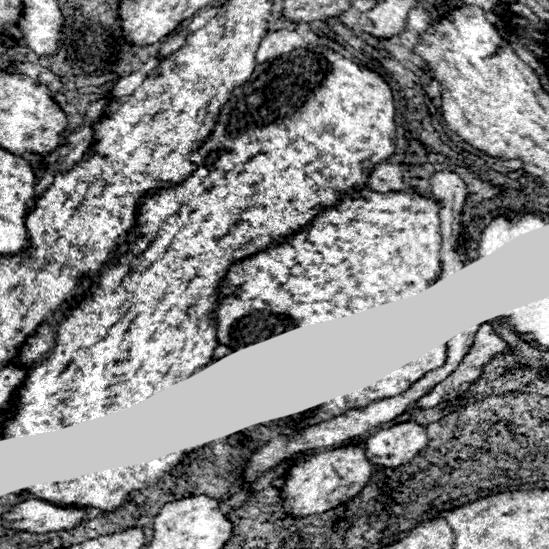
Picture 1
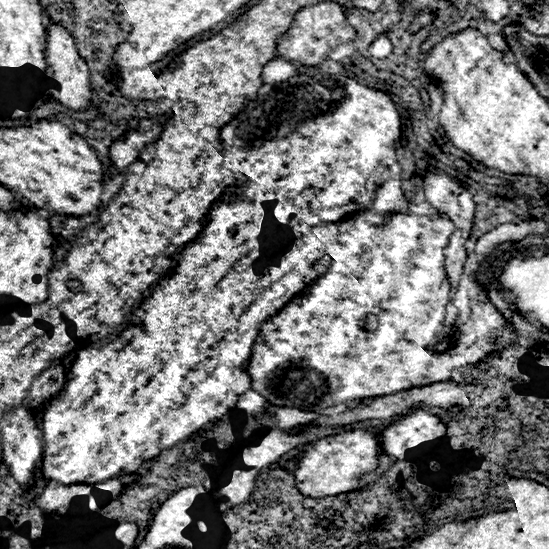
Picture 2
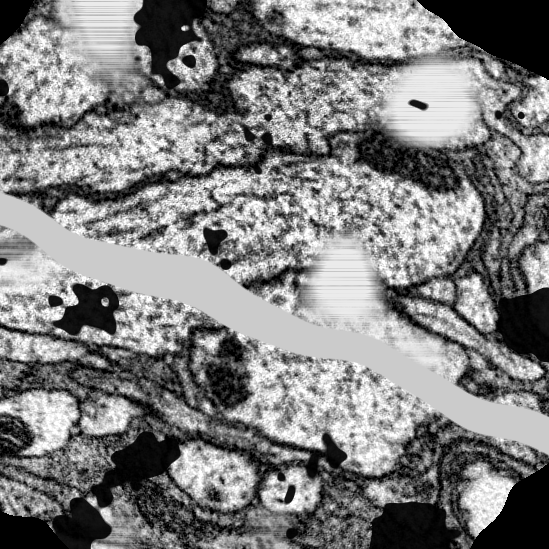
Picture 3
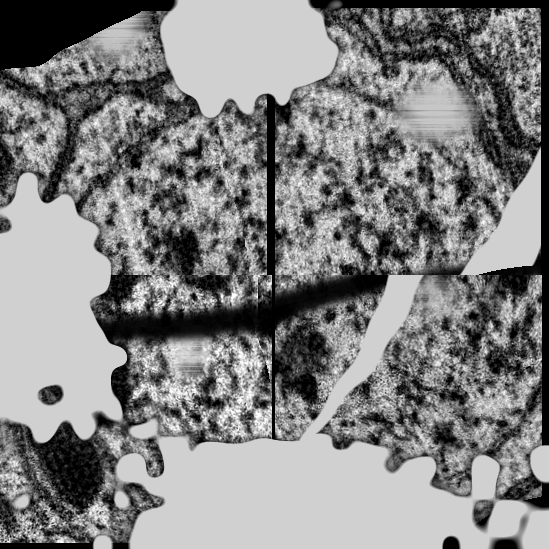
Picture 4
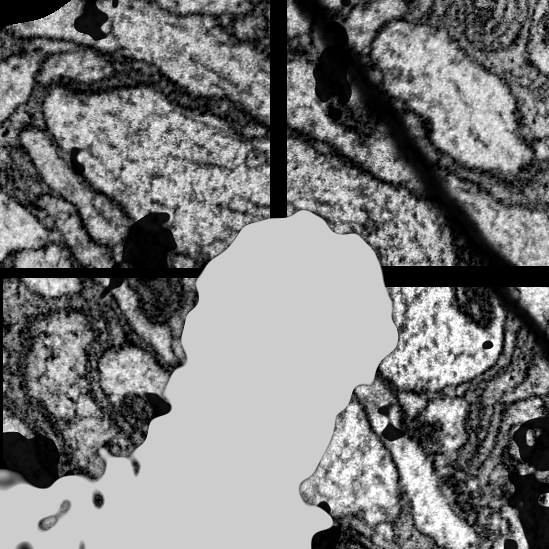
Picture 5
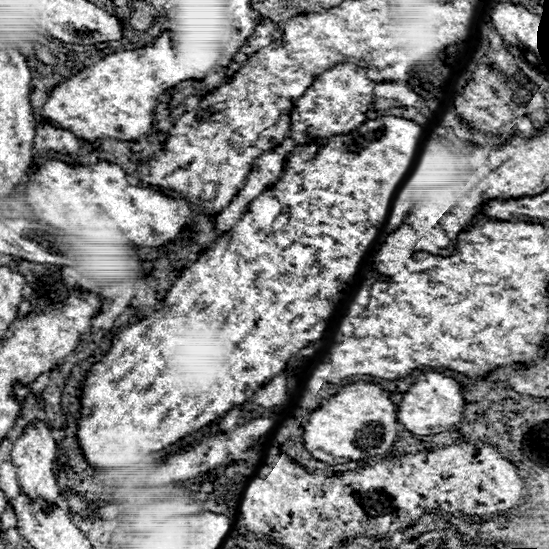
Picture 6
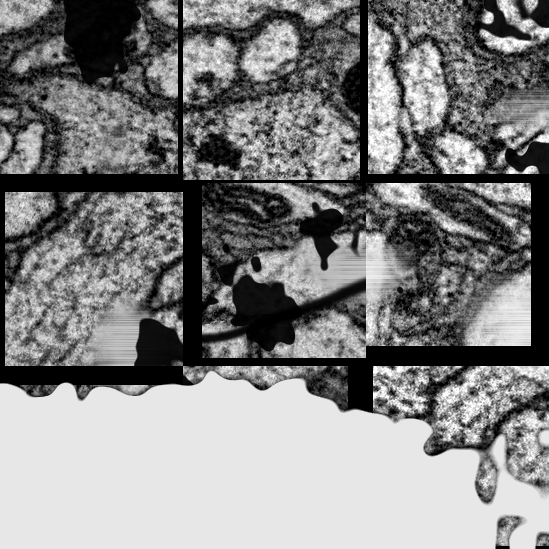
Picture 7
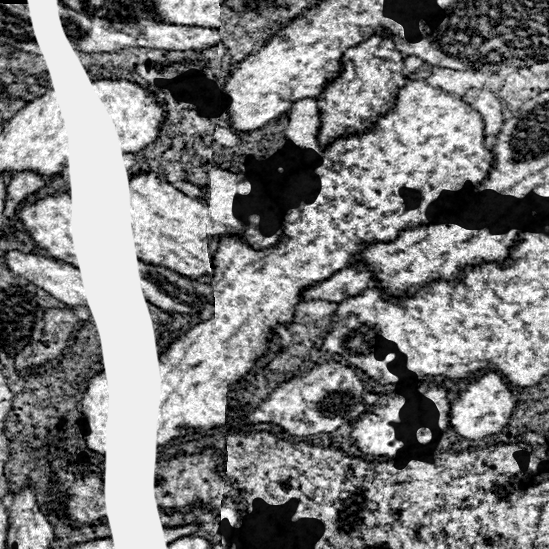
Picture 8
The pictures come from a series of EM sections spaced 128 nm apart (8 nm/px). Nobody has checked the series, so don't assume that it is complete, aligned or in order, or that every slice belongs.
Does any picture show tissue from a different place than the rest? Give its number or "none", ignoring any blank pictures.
4

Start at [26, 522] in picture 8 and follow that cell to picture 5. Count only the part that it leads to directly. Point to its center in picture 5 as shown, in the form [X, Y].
[85, 69]

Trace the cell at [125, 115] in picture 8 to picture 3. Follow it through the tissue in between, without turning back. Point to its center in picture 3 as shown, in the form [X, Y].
[314, 7]

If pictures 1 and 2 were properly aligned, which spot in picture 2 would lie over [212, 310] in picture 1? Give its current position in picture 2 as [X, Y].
[234, 354]

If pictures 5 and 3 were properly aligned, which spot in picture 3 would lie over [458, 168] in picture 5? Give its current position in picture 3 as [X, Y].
[366, 58]

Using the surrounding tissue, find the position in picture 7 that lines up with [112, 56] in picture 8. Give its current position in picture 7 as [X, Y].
[281, 232]

